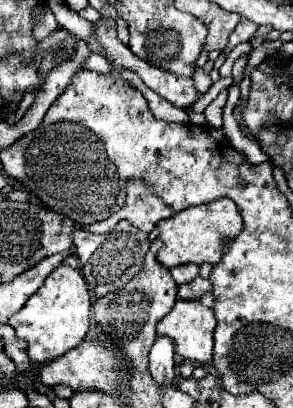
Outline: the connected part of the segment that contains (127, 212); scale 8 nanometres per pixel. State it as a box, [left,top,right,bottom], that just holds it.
[80,179,175,234]

